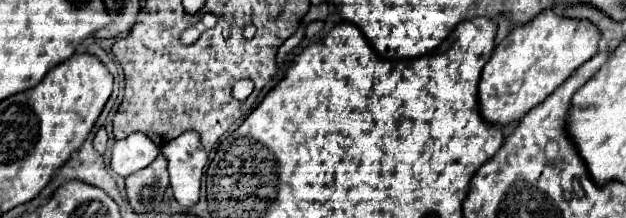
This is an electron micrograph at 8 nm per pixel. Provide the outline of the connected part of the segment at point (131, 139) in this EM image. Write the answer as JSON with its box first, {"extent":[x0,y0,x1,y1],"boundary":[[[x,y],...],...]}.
{"extent":[112,132,160,176],"boundary":[[[140,132],[116,140],[112,146],[112,170],[120,176],[130,176],[142,168],[146,168],[156,156],[160,148],[152,144],[152,140]]]}

